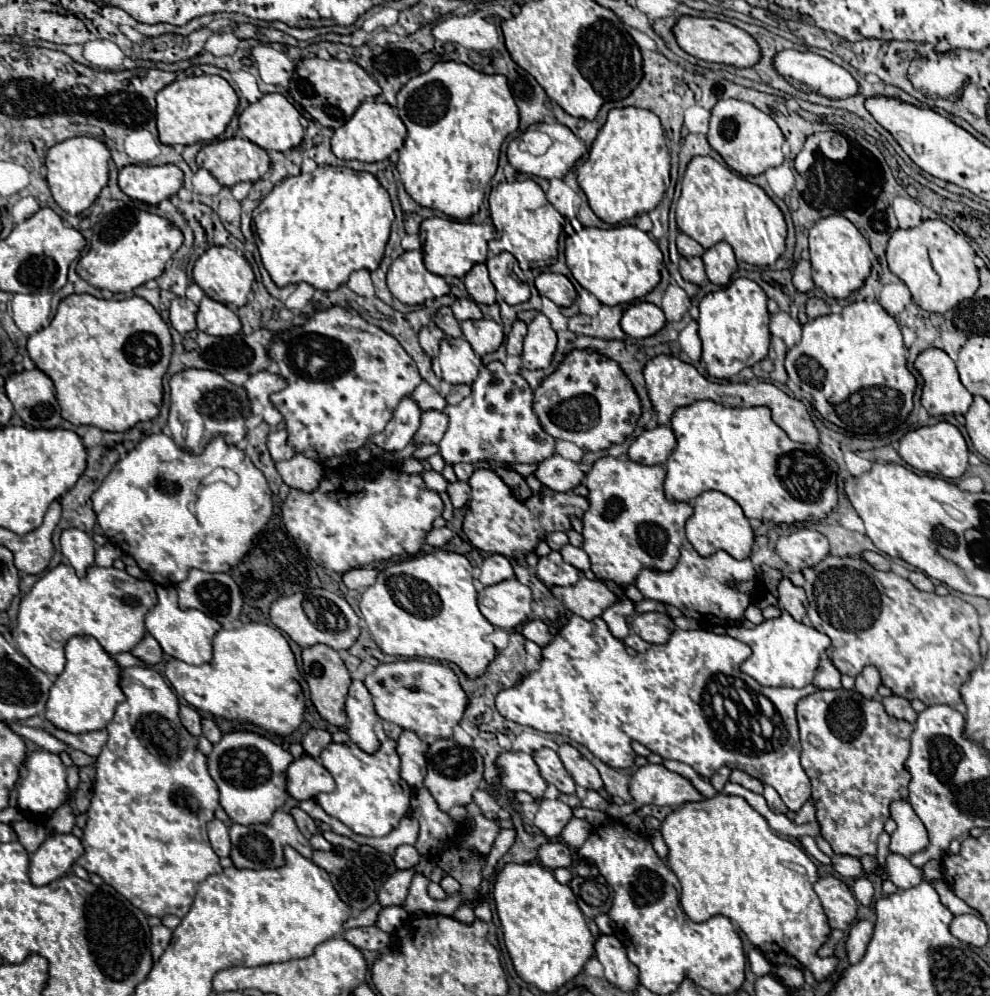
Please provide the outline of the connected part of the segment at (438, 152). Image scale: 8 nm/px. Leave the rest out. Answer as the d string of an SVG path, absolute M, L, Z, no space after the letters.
M436 62L428 72L410 78L398 92L398 114L408 128L408 138L398 158L398 172L406 192L420 204L436 208L450 218L466 220L476 214L490 188L498 166L502 142L518 130L518 106L502 74L484 74L460 62Z

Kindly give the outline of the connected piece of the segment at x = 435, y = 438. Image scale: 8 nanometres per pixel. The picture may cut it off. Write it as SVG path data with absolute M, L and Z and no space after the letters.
M426 410L422 412L422 426L414 434L416 444L438 444L446 434L448 416L440 410Z

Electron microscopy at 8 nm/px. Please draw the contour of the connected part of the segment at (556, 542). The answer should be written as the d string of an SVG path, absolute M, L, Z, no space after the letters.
M554 532L554 534L548 534L548 536L546 536L546 542L548 542L548 546L550 546L552 550L560 550L562 546L568 544L568 536L566 536L564 532Z

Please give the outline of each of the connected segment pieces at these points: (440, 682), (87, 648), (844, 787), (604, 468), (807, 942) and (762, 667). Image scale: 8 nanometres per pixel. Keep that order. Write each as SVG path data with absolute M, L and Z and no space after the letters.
M398 660L392 664L380 664L370 676L366 676L364 684L370 690L376 714L382 720L412 730L420 738L452 736L452 728L460 722L466 708L466 694L458 684L456 674L442 662Z
M74 636L66 642L66 668L54 682L48 702L46 702L46 718L50 724L70 730L74 734L92 732L106 728L106 724L114 718L114 706L124 702L120 680L122 668L108 654L94 636Z
M838 688L838 690L818 690L816 694L810 694L806 698L802 698L796 706L796 714L798 714L798 726L800 726L800 746L802 746L802 768L808 774L810 782L812 782L812 800L816 804L816 820L820 824L820 834L822 838L832 846L834 854L850 854L856 858L862 856L876 856L876 844L878 844L878 836L884 832L884 822L890 818L890 804L894 800L908 800L908 784L910 784L910 772L906 770L904 762L908 758L910 752L910 734L914 730L914 724L910 722L902 722L890 714L886 714L882 702L878 698L864 698L862 694L858 694L856 690L846 690L846 688Z
M604 456L598 458L594 462L594 466L588 472L588 500L590 500L590 508L586 510L582 522L584 522L584 544L582 550L586 550L586 554L590 556L592 562L592 572L596 574L596 578L610 578L614 580L618 586L626 586L626 584L634 584L638 572L646 566L650 568L658 568L658 570L672 570L674 562L680 556L680 546L684 542L684 524L692 514L692 506L690 502L672 502L666 498L664 494L664 478L666 478L666 470L658 464L654 466L646 466L646 464L638 464L632 462L630 458L620 460L620 458L612 458L612 456Z
M716 794L700 802L686 802L664 818L660 832L668 846L668 866L682 886L680 904L692 922L706 922L714 914L728 916L772 964L808 968L816 980L822 980L836 970L836 958L822 960L816 956L816 950L826 940L830 926L820 900L812 890L812 884L818 880L814 862L800 846L774 834L766 818L742 796Z
M786 610L778 618L764 620L762 624L754 626L752 630L746 628L730 628L730 636L746 642L752 648L752 656L742 662L742 672L750 674L762 686L792 686L804 688L814 680L814 670L818 668L818 660L822 652L830 646L830 638L818 632L812 626L804 626L796 622Z

